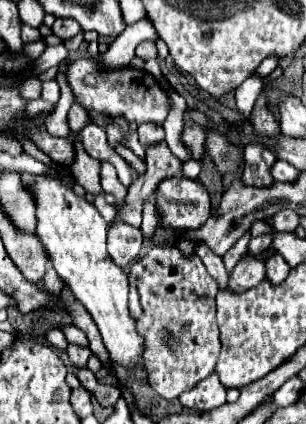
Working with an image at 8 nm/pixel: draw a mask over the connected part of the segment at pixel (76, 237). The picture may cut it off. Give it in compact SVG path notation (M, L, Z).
M23 170L19 174L23 188L31 192L35 200L37 236L47 244L47 252L51 252L51 262L57 274L95 320L111 360L129 368L141 364L143 338L137 336L135 320L131 320L127 312L127 276L107 254L107 222L93 202L77 196L73 188L59 180L59 176L35 176Z

